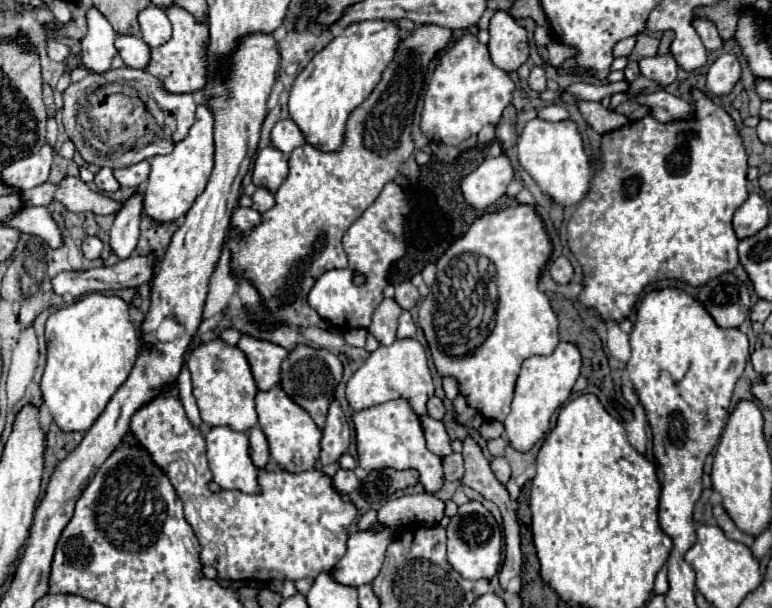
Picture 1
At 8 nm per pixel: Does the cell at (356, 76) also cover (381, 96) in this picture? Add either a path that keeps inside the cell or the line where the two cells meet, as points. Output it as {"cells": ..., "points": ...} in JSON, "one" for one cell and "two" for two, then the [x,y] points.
{"cells":"two","points":[[348,120],[349,114],[357,106],[360,106],[369,97],[369,94],[373,92],[375,86],[379,84],[383,70],[393,61],[394,56]]}

